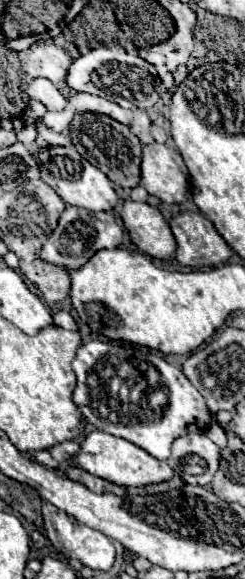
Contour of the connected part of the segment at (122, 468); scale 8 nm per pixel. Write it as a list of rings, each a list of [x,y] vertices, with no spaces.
[[[93,430],[91,434],[87,434],[87,438],[81,444],[81,450],[77,454],[77,462],[81,468],[85,468],[89,474],[99,476],[103,480],[115,482],[119,486],[147,486],[147,484],[157,484],[157,482],[165,482],[173,476],[173,470],[169,468],[167,462],[161,462],[157,458],[153,458],[151,454],[147,454],[143,448],[117,438],[113,434],[101,432],[101,430]]]

